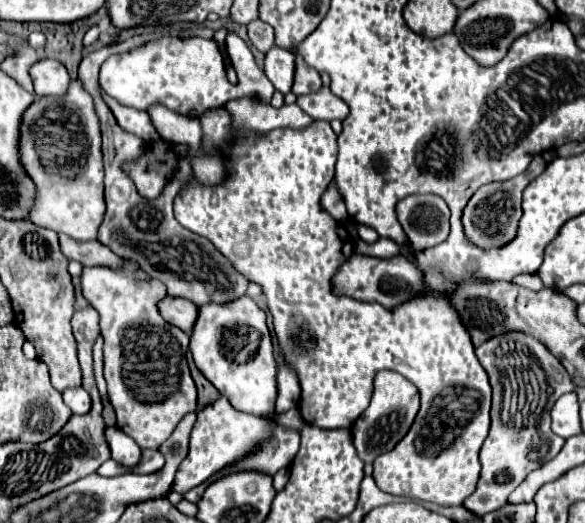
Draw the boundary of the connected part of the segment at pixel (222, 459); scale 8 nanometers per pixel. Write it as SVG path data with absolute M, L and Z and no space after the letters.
M219 397L213 405L197 411L197 421L191 431L191 445L189 455L179 466L177 479L173 483L173 491L187 493L189 489L201 485L217 471L231 467L233 463L241 461L243 457L255 453L263 443L273 437L273 423L263 417L255 417L249 413L237 411L225 397Z

